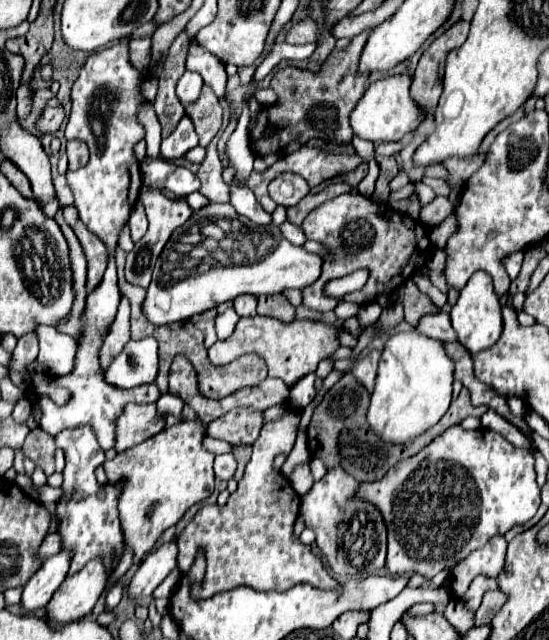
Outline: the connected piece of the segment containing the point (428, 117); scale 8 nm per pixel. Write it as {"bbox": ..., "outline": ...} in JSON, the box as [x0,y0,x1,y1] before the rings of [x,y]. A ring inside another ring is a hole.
{"bbox":[399,20,469,182],"outline":[[[465,20],[455,22],[449,30],[445,30],[439,38],[435,38],[435,40],[431,42],[431,46],[423,52],[423,56],[421,56],[421,60],[419,60],[419,64],[417,64],[417,70],[415,70],[415,74],[413,74],[411,98],[413,98],[413,100],[415,100],[415,104],[419,104],[419,108],[423,110],[423,122],[421,122],[421,124],[419,124],[419,128],[413,132],[412,139],[407,142],[403,150],[399,152],[401,162],[403,162],[403,172],[407,172],[411,182],[417,182],[417,180],[421,180],[421,178],[423,178],[423,170],[425,170],[425,168],[417,168],[417,166],[413,166],[411,156],[413,156],[415,148],[419,146],[419,142],[421,142],[421,140],[425,140],[425,138],[427,138],[427,134],[433,130],[433,112],[435,112],[437,100],[439,100],[441,90],[443,90],[443,84],[439,84],[439,82],[441,82],[441,76],[443,76],[443,74],[441,74],[441,68],[443,68],[443,64],[445,64],[445,56],[447,56],[447,52],[449,52],[449,50],[453,50],[453,48],[457,48],[457,46],[461,46],[461,44],[465,42],[467,32],[469,32],[469,22],[465,22]]]}

